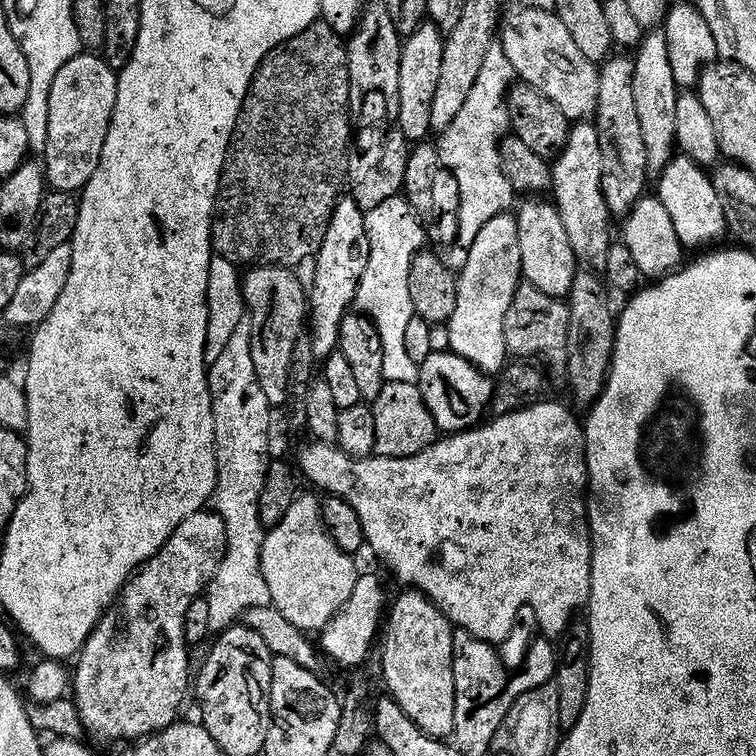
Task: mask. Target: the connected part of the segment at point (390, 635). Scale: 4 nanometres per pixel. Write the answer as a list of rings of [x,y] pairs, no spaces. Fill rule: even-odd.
[[[404,590],[404,593],[397,598],[396,601],[391,601],[390,611],[386,616],[386,623],[382,628],[382,644],[384,640],[384,684],[386,687],[387,695],[391,696],[394,702],[398,702],[398,706],[401,706],[403,713],[406,714],[410,719],[418,726],[419,729],[423,730],[430,737],[436,739],[449,739],[454,730],[454,638],[456,632],[454,631],[454,625],[446,618],[444,611],[440,609],[433,600],[425,596],[423,592],[415,590]]]

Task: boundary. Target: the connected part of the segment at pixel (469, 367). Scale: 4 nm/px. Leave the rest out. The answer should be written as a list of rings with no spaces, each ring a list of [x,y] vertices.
[[[451,350],[432,352],[430,358],[419,366],[422,398],[426,398],[426,406],[441,433],[466,432],[489,415],[494,399],[494,380],[489,373],[481,372],[469,360]]]

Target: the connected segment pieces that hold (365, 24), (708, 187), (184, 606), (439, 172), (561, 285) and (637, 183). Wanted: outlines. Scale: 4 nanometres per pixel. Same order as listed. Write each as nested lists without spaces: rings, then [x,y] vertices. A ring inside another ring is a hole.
[[[382,2],[365,7],[359,25],[347,41],[348,69],[352,79],[352,115],[360,118],[368,104],[368,96],[381,96],[388,116],[398,114],[398,80],[402,74],[404,45],[402,33],[390,18],[388,7]]]
[[[674,158],[664,173],[660,174],[658,183],[660,183],[658,198],[670,213],[670,222],[674,222],[674,230],[678,230],[678,238],[685,249],[704,250],[712,246],[707,244],[712,244],[723,236],[725,238],[728,232],[726,217],[719,196],[712,185],[711,175],[705,169],[695,164],[693,160]]]
[[[205,510],[194,514],[190,518],[186,518],[186,522],[182,522],[182,526],[175,528],[172,532],[172,537],[162,546],[162,550],[158,550],[155,556],[151,556],[143,567],[133,575],[132,579],[124,585],[123,592],[120,593],[112,607],[100,619],[100,625],[90,634],[90,638],[84,644],[84,649],[79,652],[78,659],[75,661],[75,664],[77,664],[76,672],[74,668],[74,699],[80,720],[84,724],[84,731],[89,737],[93,736],[100,744],[121,743],[120,745],[123,745],[125,742],[145,740],[146,737],[153,736],[156,732],[166,730],[170,725],[177,723],[179,716],[176,715],[179,714],[180,707],[184,704],[184,695],[187,692],[189,695],[190,692],[190,676],[188,680],[188,652],[190,652],[190,645],[184,641],[186,610],[190,610],[192,603],[205,595],[208,583],[214,578],[214,574],[218,570],[218,566],[225,554],[226,522],[222,522],[222,518],[215,510]]]
[[[420,142],[411,149],[406,166],[404,192],[421,229],[427,239],[436,244],[452,246],[460,239],[460,191],[454,174],[446,167],[440,157],[439,147],[432,142]]]
[[[536,198],[533,204],[524,204],[515,213],[518,222],[518,242],[522,250],[523,279],[542,294],[557,298],[567,297],[578,271],[574,250],[570,250],[570,238],[566,238],[566,226],[558,214],[555,203],[543,204]]]
[[[628,54],[613,55],[606,59],[600,68],[600,89],[598,90],[598,106],[594,123],[600,132],[600,141],[602,142],[602,194],[606,198],[606,206],[614,218],[627,218],[638,201],[644,199],[646,195],[644,187],[650,183],[646,142],[642,142],[642,122],[638,122],[638,113],[634,111],[633,78],[634,60]]]

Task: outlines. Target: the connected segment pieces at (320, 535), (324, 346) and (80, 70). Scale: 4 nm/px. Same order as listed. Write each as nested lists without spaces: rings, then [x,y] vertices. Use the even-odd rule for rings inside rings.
[[[304,494],[297,495],[296,501],[290,506],[290,510],[286,510],[286,518],[282,518],[282,522],[278,522],[278,526],[267,529],[264,537],[264,545],[262,546],[262,574],[266,578],[266,586],[270,586],[270,598],[272,599],[271,605],[279,610],[287,622],[292,622],[298,630],[307,634],[320,634],[328,627],[332,619],[339,614],[346,606],[346,602],[350,602],[350,594],[354,594],[354,586],[356,585],[356,577],[358,569],[351,555],[343,552],[337,544],[332,540],[332,536],[328,533],[328,528],[324,525],[324,509],[322,507],[322,500],[319,495],[304,496]]]
[[[342,198],[336,203],[330,218],[326,242],[322,242],[322,250],[314,258],[316,273],[312,276],[312,284],[310,280],[310,335],[316,361],[328,360],[330,354],[339,349],[342,322],[353,311],[369,262],[370,238],[366,230],[366,213],[356,200]]]
[[[96,54],[76,56],[70,62],[66,62],[66,66],[62,66],[62,70],[58,70],[58,78],[54,78],[54,86],[50,88],[50,130],[46,133],[46,154],[42,158],[46,184],[49,189],[80,194],[90,182],[90,178],[94,178],[94,170],[98,170],[98,162],[102,162],[102,146],[106,146],[106,134],[110,134],[110,122],[114,118],[114,102],[118,102],[119,81],[117,69],[111,68],[103,58]]]

